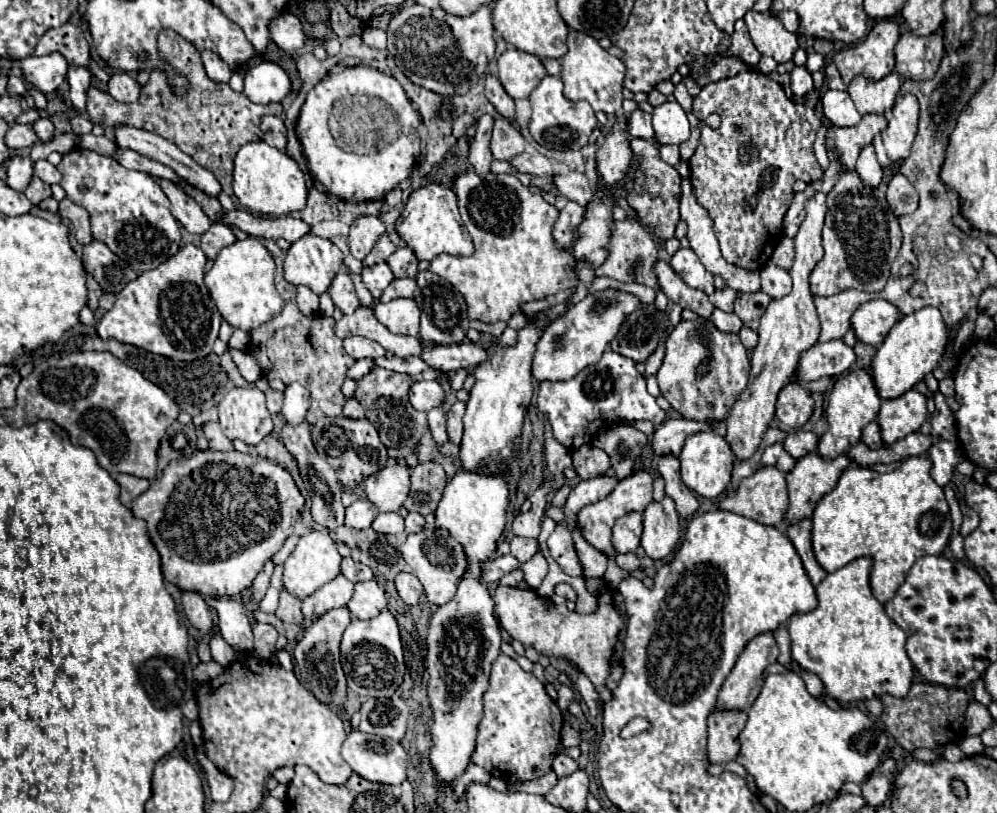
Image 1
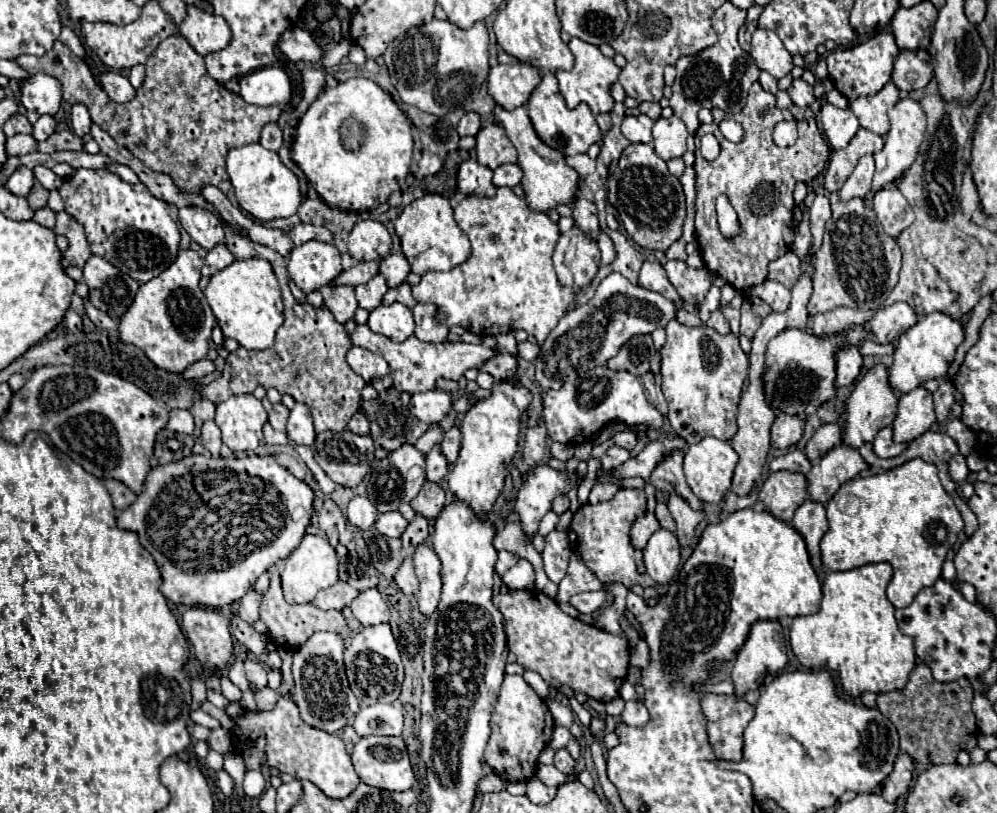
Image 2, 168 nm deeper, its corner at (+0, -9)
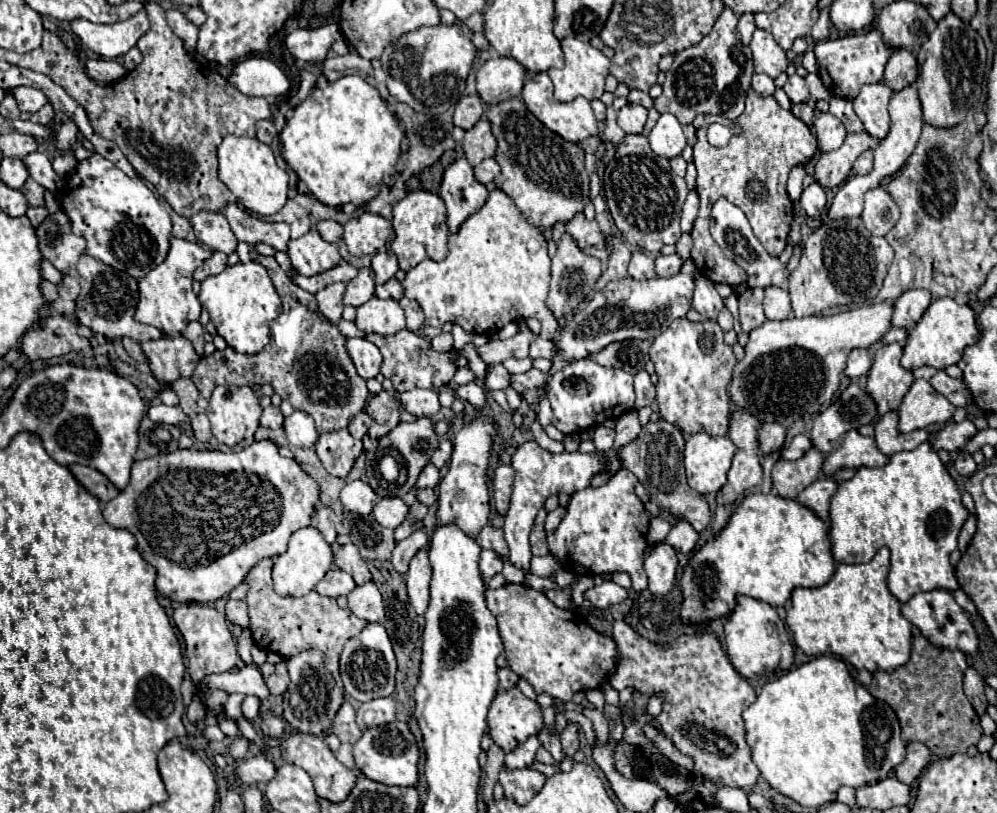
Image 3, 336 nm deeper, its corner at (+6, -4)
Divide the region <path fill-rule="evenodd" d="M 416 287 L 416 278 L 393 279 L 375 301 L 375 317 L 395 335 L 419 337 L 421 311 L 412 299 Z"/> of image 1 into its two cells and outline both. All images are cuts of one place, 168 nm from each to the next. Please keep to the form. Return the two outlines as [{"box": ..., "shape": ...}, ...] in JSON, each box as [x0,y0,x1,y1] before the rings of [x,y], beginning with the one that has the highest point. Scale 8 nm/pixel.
[{"box":[377,278,416,303],"shape":[[[416,278],[393,279],[377,301],[389,303],[389,301],[393,301],[393,299],[413,298],[416,287]]]},{"box":[373,298,421,337],"shape":[[[412,298],[393,299],[389,303],[375,301],[373,312],[378,321],[395,335],[419,337],[421,311]]]}]

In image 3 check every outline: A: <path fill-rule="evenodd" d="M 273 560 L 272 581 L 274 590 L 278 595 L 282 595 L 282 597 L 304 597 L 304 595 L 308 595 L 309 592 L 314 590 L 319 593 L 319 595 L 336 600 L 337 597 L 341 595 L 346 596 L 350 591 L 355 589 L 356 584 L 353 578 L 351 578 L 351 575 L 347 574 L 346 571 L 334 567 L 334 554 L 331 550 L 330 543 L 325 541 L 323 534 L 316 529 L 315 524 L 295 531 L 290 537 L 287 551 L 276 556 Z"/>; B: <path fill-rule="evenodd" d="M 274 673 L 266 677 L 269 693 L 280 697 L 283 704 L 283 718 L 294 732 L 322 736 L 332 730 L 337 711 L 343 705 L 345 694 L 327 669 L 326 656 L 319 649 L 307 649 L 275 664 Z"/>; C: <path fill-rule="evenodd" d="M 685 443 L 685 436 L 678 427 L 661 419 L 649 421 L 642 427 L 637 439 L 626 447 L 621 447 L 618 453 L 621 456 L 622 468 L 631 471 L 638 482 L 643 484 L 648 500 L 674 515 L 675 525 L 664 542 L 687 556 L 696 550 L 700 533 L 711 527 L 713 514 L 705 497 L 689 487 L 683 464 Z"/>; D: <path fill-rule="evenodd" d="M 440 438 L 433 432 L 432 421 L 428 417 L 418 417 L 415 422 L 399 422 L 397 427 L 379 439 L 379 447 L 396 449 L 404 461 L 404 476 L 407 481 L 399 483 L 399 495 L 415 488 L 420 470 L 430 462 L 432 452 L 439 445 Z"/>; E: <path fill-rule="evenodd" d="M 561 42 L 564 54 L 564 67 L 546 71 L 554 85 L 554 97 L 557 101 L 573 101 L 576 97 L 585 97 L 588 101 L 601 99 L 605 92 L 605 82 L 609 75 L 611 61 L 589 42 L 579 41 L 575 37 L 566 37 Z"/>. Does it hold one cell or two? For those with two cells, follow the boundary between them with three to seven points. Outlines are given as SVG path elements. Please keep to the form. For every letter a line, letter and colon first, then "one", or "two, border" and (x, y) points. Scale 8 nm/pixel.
A: two, border (333, 566), (314, 586), (314, 589)
B: two, border (285, 662), (289, 682), (286, 690), (280, 697)
C: two, border (674, 516), (680, 514), (699, 533)
D: one
E: one

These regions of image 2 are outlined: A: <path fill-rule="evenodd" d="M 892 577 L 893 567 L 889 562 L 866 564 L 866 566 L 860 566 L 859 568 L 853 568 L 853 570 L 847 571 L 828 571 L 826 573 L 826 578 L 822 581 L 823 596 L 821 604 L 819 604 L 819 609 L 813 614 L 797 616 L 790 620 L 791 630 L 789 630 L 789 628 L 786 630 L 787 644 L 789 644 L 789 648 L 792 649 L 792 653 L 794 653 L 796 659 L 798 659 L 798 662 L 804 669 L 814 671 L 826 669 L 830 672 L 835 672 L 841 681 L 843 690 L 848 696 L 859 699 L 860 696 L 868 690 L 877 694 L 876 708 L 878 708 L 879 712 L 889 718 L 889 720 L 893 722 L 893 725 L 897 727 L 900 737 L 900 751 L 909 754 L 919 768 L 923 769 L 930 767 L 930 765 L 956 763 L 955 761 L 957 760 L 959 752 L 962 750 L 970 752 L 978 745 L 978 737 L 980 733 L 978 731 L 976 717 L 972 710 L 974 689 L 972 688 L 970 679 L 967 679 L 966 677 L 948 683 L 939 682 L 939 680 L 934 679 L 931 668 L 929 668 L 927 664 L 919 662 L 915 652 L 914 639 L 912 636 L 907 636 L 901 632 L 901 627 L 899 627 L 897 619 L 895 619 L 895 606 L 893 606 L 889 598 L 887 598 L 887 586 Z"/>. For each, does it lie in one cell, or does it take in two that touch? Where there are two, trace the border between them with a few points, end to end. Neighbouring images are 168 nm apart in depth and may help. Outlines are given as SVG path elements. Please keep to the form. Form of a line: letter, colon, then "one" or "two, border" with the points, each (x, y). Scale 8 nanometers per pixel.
A: two, border (919, 662), (910, 672), (904, 686), (900, 689), (882, 691), (877, 694)

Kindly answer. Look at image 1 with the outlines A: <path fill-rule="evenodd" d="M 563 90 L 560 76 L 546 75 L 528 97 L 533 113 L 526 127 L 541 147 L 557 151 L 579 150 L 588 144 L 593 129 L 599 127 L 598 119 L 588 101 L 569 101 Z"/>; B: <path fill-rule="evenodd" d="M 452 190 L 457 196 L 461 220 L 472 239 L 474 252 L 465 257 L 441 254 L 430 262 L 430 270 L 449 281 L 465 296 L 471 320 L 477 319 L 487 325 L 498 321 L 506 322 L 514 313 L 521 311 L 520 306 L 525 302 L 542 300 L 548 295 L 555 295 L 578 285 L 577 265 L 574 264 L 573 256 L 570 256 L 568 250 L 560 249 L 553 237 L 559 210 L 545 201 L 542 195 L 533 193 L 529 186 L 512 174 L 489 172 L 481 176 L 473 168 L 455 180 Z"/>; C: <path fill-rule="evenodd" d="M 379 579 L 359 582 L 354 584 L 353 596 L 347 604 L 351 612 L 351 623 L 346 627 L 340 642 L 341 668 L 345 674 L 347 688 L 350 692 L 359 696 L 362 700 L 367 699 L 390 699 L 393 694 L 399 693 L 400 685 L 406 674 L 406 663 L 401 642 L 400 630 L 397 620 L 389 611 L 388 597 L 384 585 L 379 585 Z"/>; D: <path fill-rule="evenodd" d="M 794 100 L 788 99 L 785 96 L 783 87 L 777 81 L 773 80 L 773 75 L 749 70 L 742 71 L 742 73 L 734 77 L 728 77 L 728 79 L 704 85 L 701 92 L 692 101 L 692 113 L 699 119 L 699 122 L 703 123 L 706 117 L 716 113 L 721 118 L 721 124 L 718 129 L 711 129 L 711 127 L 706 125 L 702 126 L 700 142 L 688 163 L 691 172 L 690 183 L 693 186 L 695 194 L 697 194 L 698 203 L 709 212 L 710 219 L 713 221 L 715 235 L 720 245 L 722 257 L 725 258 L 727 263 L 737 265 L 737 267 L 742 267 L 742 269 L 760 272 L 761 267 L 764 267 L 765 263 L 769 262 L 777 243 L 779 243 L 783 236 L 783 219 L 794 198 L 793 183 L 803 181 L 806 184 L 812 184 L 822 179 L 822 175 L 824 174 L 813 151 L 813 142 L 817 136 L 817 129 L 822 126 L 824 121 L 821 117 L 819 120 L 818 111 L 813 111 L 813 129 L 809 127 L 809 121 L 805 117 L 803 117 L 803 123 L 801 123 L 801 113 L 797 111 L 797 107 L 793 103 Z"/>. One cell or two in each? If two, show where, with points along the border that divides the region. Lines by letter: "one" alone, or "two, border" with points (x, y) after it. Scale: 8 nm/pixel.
A: one
B: one
C: two, border (388, 607), (370, 618), (352, 618)
D: one

